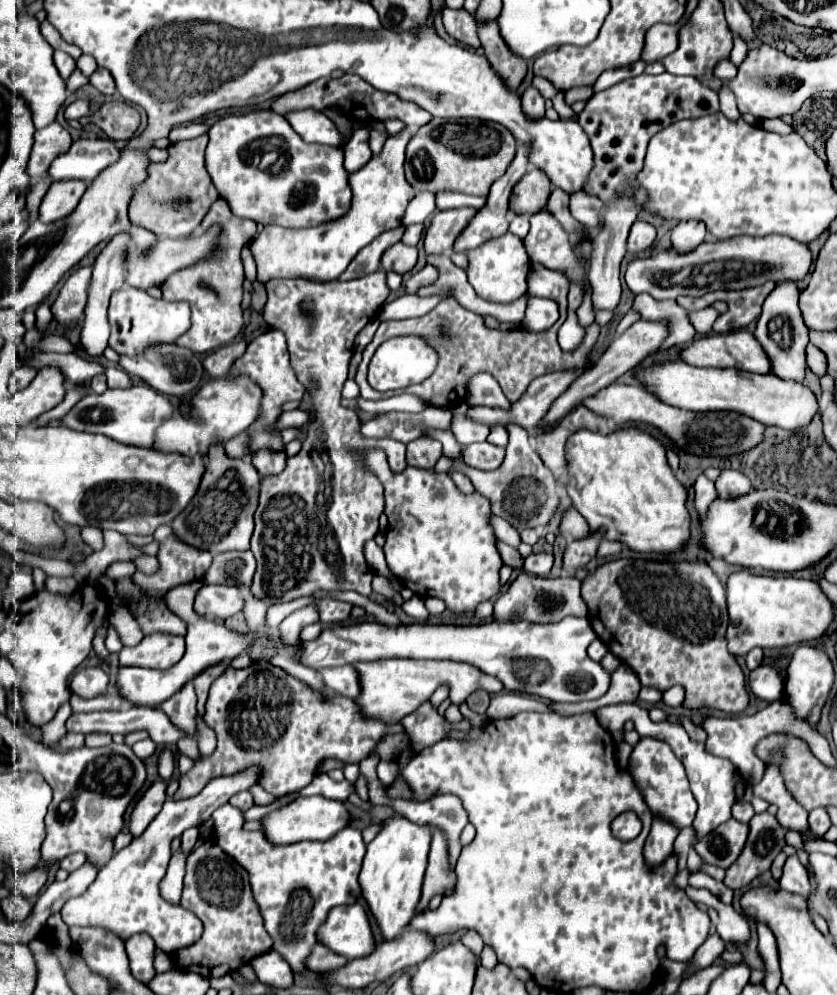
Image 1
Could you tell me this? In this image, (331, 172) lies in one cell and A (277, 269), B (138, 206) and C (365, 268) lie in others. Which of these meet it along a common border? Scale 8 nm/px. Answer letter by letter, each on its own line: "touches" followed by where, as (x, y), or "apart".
A: touches (323, 221)
B: touches (206, 168)
C: apart

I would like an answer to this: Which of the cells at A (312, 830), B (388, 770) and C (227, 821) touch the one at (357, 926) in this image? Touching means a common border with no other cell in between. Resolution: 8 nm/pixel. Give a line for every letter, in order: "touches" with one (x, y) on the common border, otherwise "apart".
A: apart
B: apart
C: touches (327, 915)

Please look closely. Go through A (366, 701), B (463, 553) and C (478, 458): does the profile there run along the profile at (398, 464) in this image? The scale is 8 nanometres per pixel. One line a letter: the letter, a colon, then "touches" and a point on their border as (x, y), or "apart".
A: apart
B: touches (400, 471)
C: apart

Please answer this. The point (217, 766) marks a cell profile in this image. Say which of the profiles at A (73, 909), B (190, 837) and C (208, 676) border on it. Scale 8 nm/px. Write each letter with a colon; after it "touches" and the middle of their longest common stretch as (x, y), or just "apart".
A: touches (222, 776)
B: apart
C: touches (209, 689)

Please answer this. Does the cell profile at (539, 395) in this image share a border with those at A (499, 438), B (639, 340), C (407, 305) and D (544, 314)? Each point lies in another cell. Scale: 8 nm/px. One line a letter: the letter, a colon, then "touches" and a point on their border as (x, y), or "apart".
A: touches (498, 425)
B: touches (559, 395)
C: apart
D: apart

